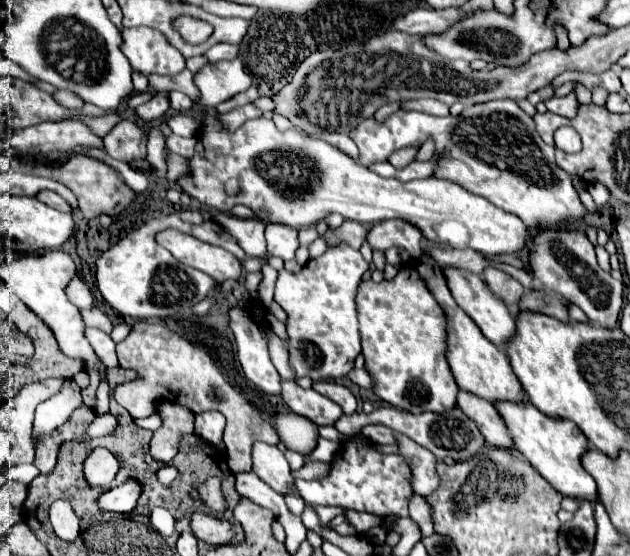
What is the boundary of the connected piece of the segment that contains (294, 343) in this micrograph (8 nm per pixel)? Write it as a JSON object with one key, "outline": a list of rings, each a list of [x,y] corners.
{"outline":[[[348,244],[330,246],[320,258],[310,260],[298,274],[280,270],[274,300],[286,310],[290,366],[298,378],[338,380],[348,376],[360,354],[360,330],[356,292],[362,274],[368,270],[362,254]]]}

